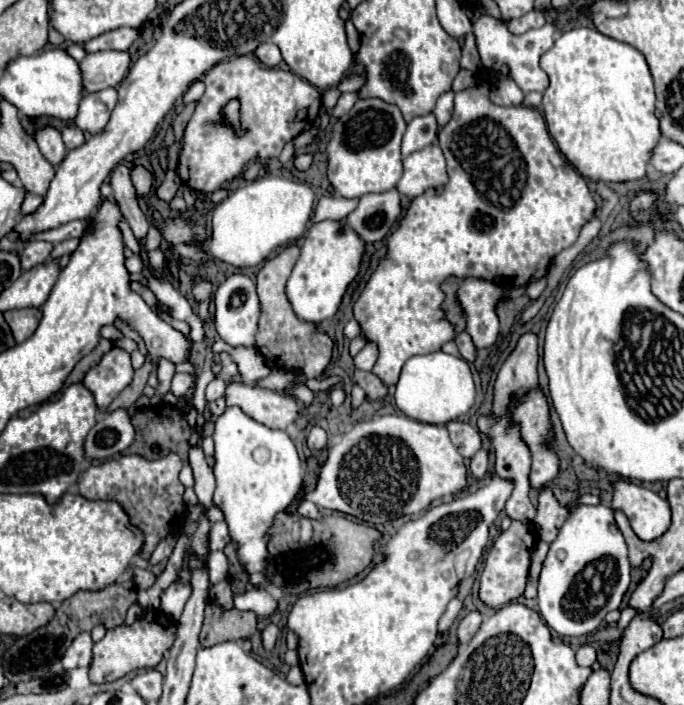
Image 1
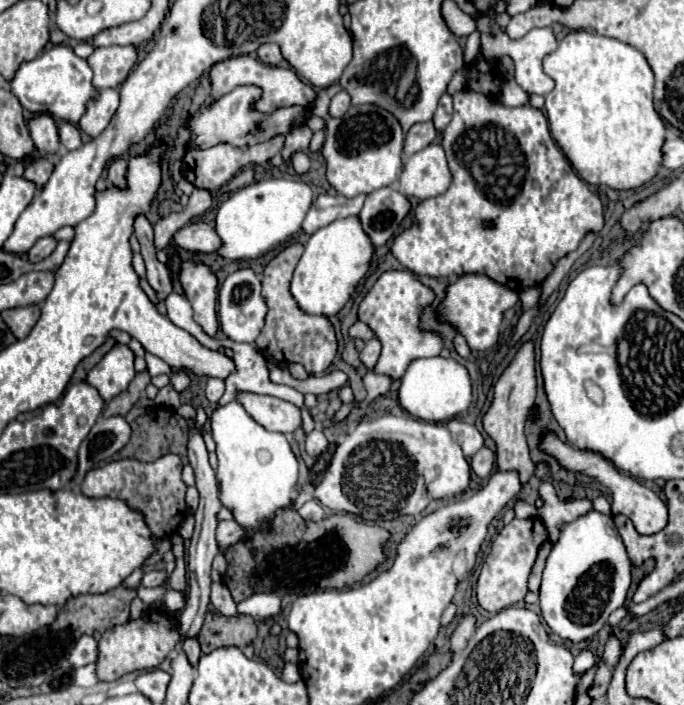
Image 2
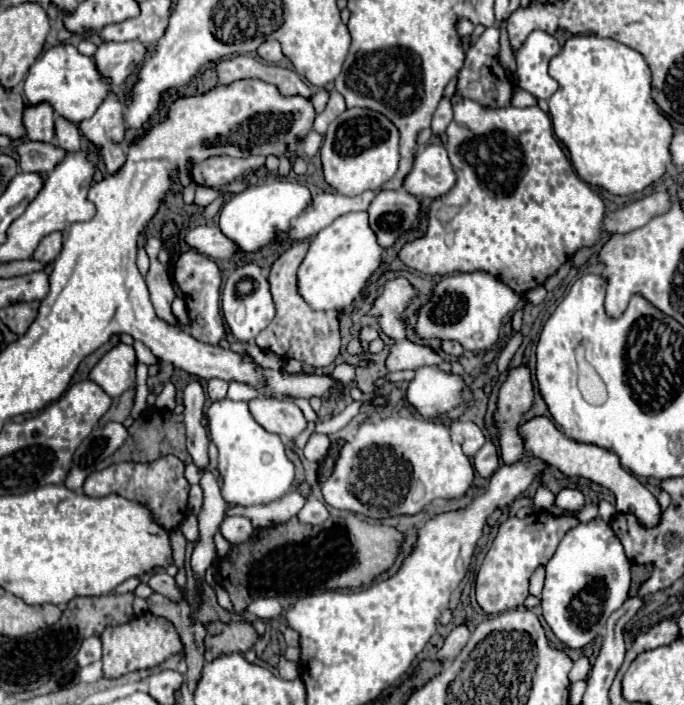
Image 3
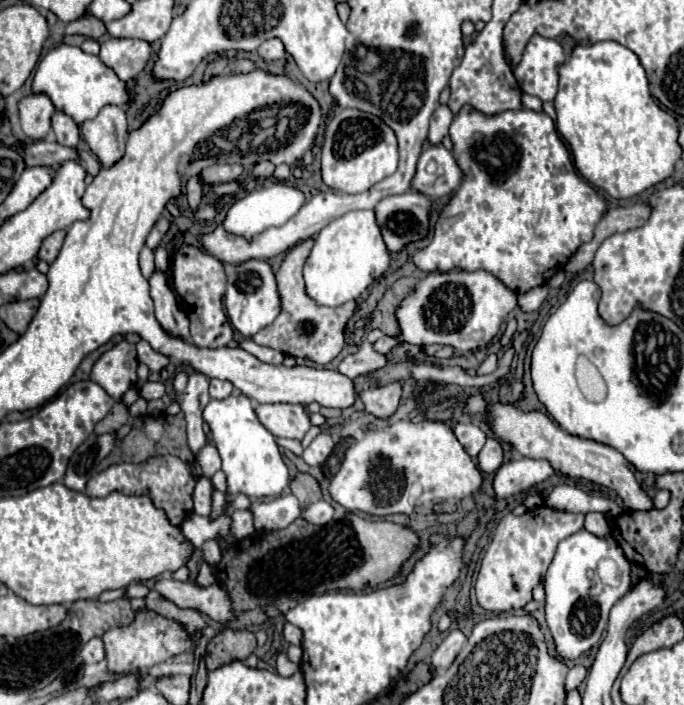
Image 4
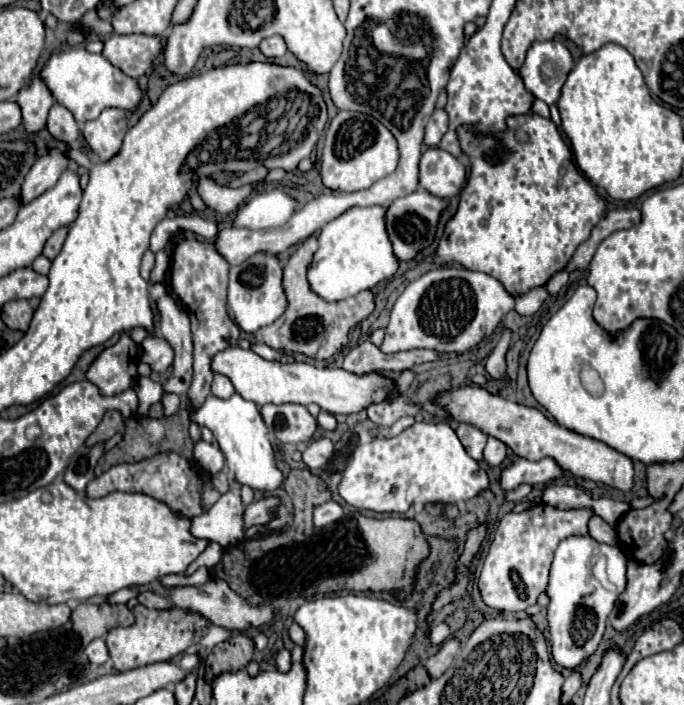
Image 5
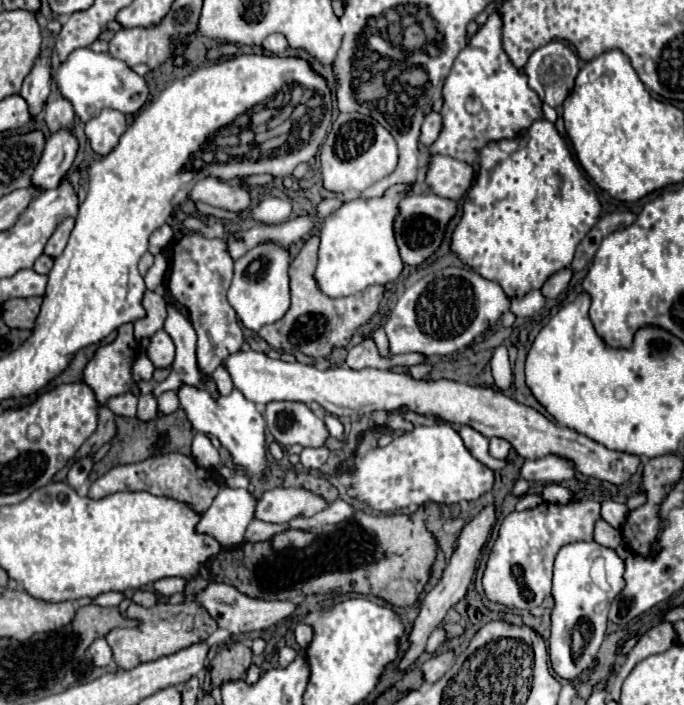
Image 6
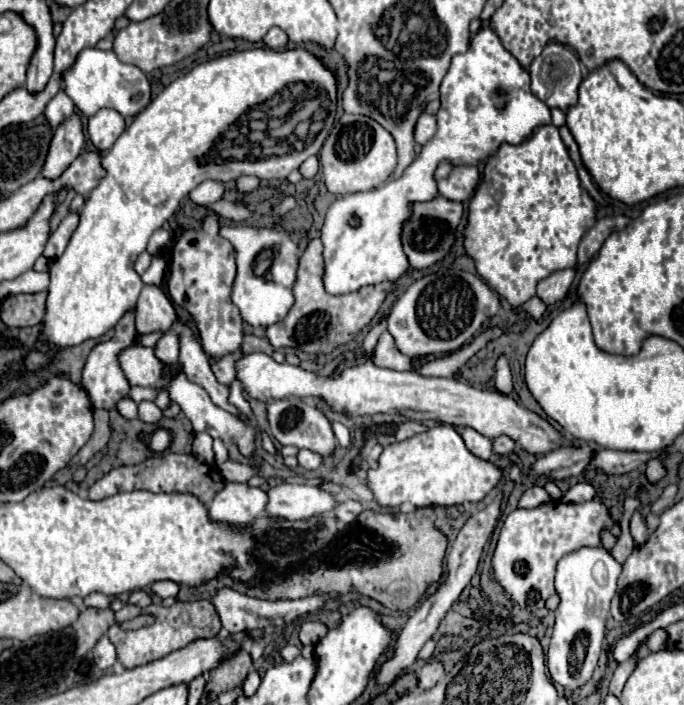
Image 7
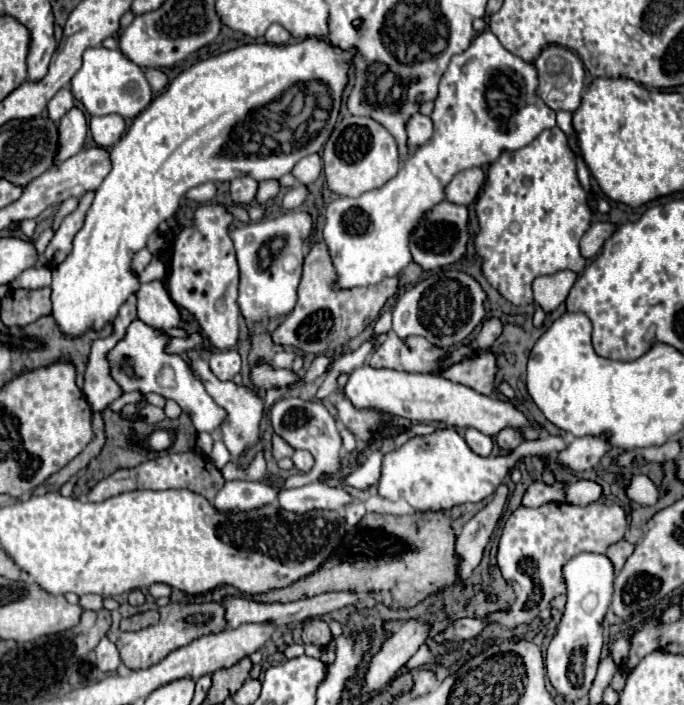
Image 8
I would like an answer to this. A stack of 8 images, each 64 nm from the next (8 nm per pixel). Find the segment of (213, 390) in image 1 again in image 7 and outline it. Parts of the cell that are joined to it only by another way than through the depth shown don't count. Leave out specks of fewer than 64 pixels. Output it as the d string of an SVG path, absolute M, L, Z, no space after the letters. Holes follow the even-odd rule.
M234 352L232 356L224 356L224 360L212 360L212 372L222 384L230 384L236 378L236 360L240 360L240 352Z

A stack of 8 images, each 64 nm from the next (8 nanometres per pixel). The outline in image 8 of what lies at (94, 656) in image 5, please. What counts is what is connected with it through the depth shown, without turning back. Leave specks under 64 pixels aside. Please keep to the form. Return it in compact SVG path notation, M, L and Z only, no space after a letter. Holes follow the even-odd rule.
M102 638L94 652L96 652L96 666L98 666L102 672L116 672L118 666L122 664L118 648L116 648L108 638Z

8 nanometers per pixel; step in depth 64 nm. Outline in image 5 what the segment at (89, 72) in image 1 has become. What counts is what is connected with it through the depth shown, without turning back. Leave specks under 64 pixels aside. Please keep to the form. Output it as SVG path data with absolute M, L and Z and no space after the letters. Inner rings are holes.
M112 34L104 42L104 56L118 66L124 74L132 78L144 76L154 60L162 54L162 38L160 36L144 36L144 34Z

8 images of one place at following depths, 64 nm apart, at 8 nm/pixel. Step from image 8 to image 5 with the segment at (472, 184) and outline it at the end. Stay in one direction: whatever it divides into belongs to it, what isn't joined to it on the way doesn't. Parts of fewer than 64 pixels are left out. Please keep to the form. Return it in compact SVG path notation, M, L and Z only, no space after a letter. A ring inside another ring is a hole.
M428 148L420 160L420 186L438 198L454 198L460 194L468 178L462 160L440 148Z

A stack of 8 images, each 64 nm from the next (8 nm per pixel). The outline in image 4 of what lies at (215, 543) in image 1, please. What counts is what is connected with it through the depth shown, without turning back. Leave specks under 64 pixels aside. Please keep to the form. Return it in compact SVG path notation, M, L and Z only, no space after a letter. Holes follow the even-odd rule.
M236 510L232 520L232 534L236 534L236 538L244 540L254 532L254 514L250 510Z

